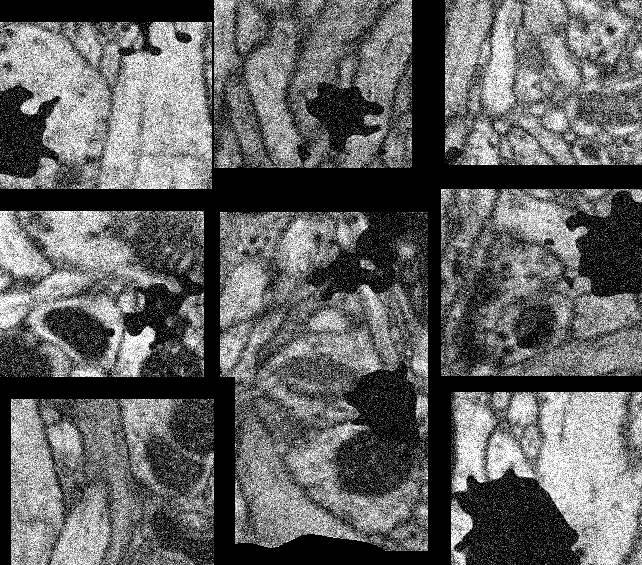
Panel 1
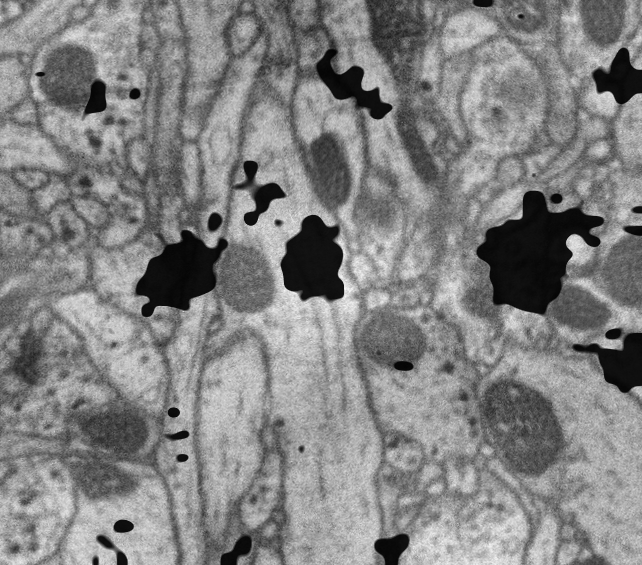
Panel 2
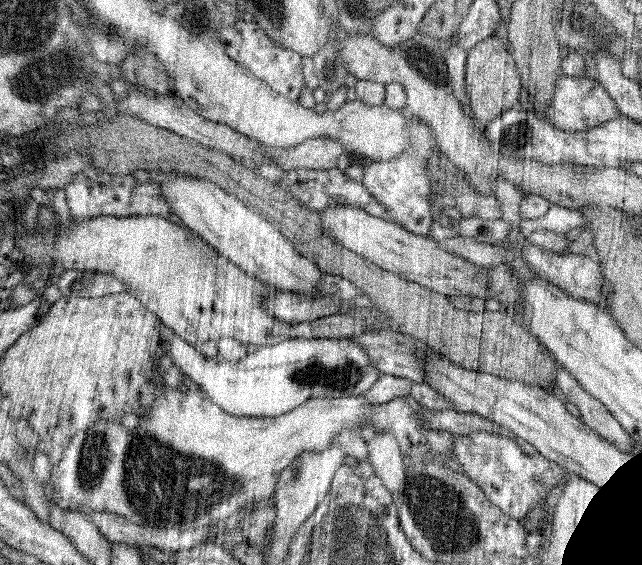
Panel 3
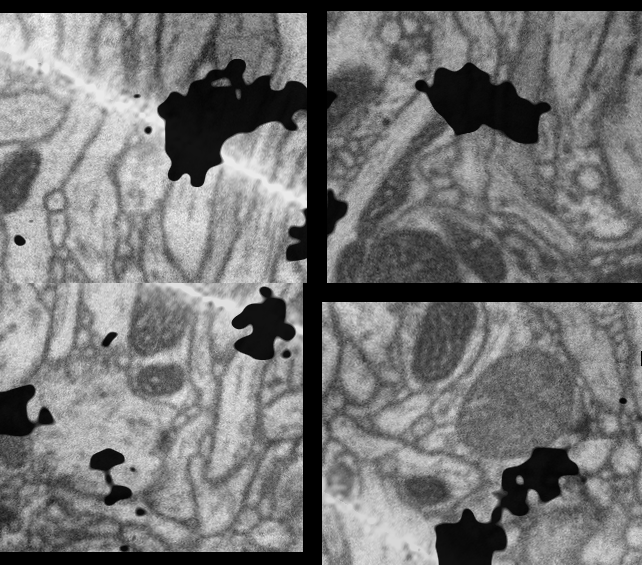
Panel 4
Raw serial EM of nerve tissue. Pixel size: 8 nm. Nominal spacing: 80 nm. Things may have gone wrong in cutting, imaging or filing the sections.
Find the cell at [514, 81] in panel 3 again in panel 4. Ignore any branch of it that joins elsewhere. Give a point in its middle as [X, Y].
[28, 118]

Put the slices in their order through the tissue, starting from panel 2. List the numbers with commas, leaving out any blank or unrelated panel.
2, 1, 3, 4

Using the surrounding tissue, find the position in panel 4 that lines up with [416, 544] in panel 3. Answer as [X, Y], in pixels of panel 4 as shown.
[484, 342]

